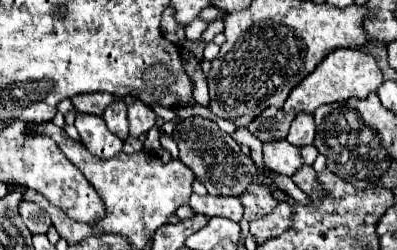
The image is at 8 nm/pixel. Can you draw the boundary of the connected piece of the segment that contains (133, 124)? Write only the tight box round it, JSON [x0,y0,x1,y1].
[129,100,155,138]

